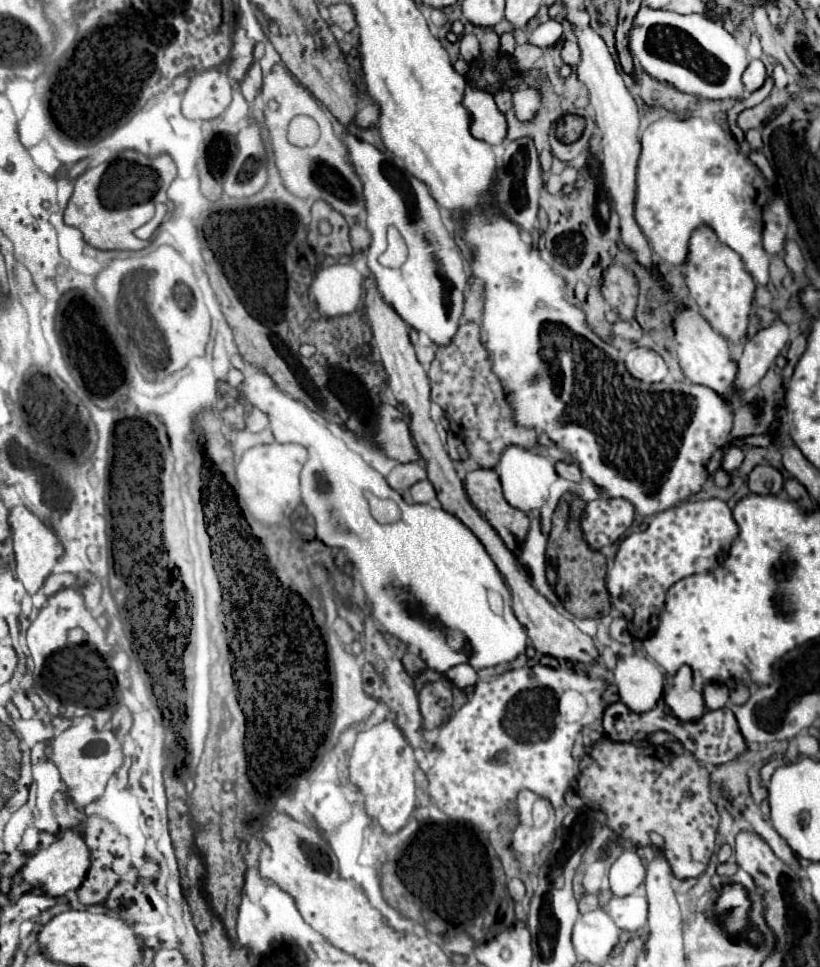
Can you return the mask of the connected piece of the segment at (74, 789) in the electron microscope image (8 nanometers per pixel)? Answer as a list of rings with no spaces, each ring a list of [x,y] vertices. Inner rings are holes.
[[[89,715],[75,719],[73,723],[75,725],[71,725],[67,731],[53,739],[49,759],[57,765],[63,781],[69,787],[69,801],[77,809],[83,809],[87,803],[103,795],[107,781],[123,765],[123,743],[113,733],[113,729],[97,731],[95,721]]]

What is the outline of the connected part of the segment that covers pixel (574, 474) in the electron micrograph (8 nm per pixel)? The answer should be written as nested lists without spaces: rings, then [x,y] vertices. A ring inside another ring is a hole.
[[[559,461],[555,467],[557,467],[557,473],[559,473],[561,477],[565,477],[565,479],[569,479],[569,481],[573,481],[573,483],[581,483],[581,471],[579,471],[577,465]]]

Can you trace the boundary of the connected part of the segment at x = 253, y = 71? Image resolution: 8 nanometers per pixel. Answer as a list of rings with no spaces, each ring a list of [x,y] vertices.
[[[253,61],[253,65],[249,67],[245,79],[241,81],[241,93],[247,101],[253,101],[255,95],[261,91],[261,85],[263,85],[263,75],[261,75],[261,67],[259,67],[259,61]]]

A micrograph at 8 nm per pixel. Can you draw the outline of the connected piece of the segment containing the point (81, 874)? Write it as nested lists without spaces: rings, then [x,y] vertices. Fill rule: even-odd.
[[[77,825],[63,831],[53,845],[35,851],[21,869],[23,881],[31,883],[35,889],[43,889],[51,897],[59,897],[59,895],[65,895],[67,891],[79,889],[81,883],[85,881],[85,875],[91,863],[91,851],[83,839],[83,827],[85,825]]]

